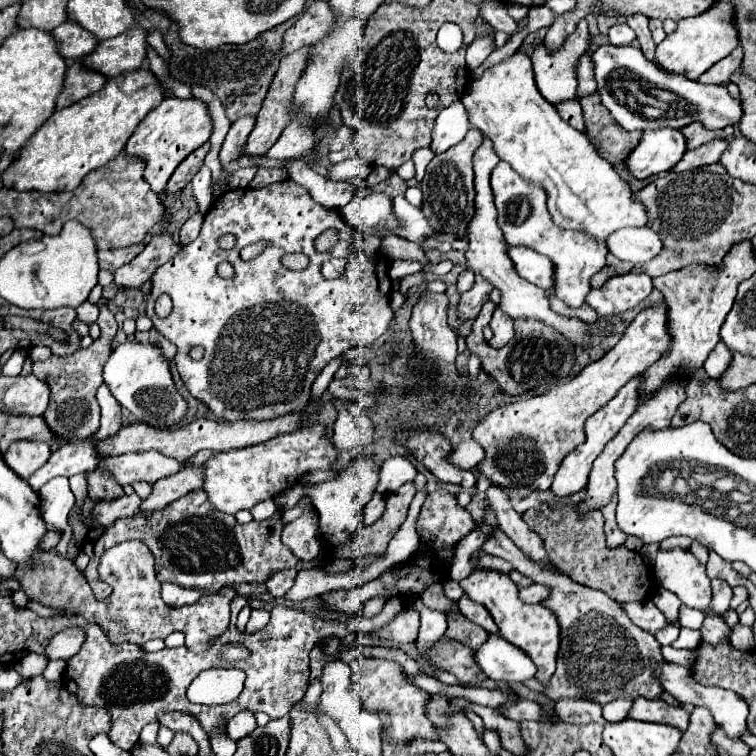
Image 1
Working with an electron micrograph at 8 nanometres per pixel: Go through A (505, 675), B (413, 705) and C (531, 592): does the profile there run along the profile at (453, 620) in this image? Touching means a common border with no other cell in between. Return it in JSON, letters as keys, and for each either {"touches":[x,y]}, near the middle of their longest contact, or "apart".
{"A":{"touches":[482,642]},"B":"apart","C":"apart"}

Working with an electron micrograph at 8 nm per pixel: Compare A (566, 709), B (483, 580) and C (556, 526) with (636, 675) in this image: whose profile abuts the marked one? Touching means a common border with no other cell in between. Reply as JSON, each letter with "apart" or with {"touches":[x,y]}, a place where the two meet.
{"A":{"touches":[580,697]},"B":{"touches":[559,643]},"C":{"touches":[587,585]}}

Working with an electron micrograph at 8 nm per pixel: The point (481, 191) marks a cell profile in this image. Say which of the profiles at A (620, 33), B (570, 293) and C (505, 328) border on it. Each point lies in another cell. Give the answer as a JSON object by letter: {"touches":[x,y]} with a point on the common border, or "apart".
{"A":"apart","B":{"touches":[496,206]},"C":{"touches":[506,313]}}

